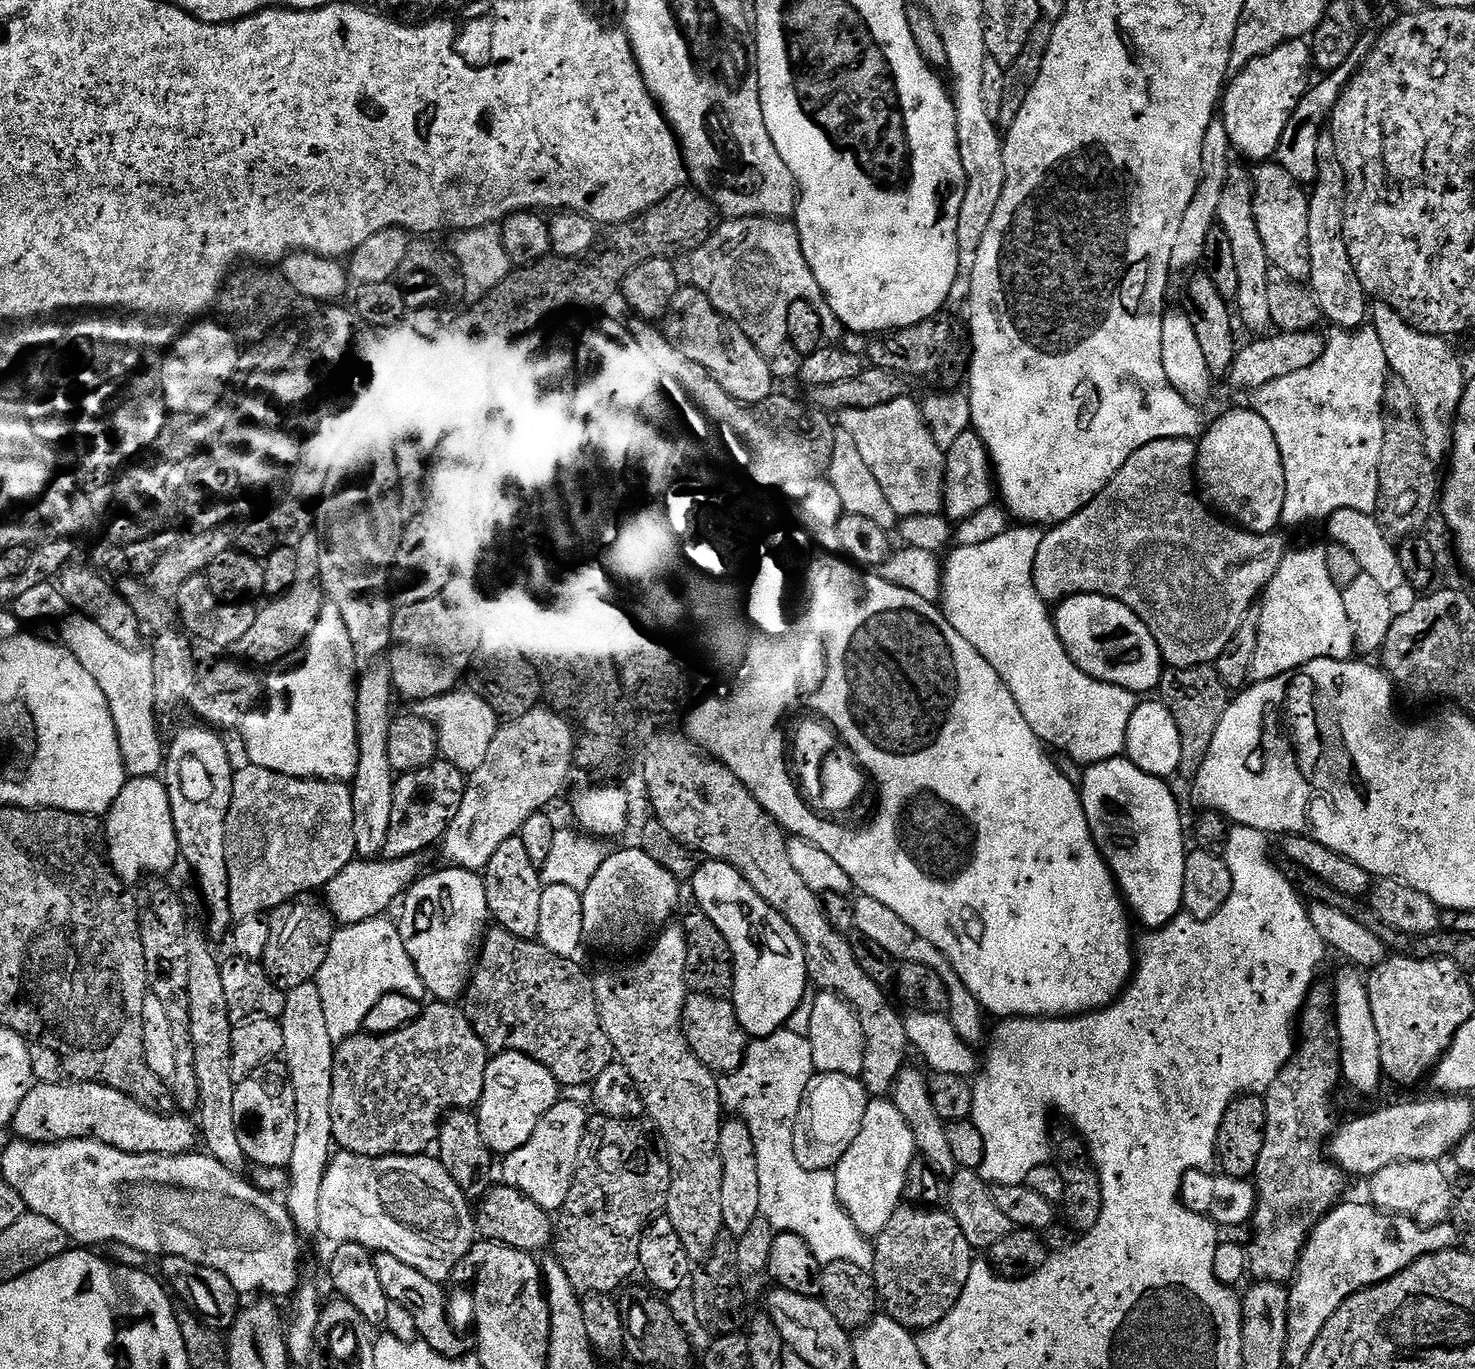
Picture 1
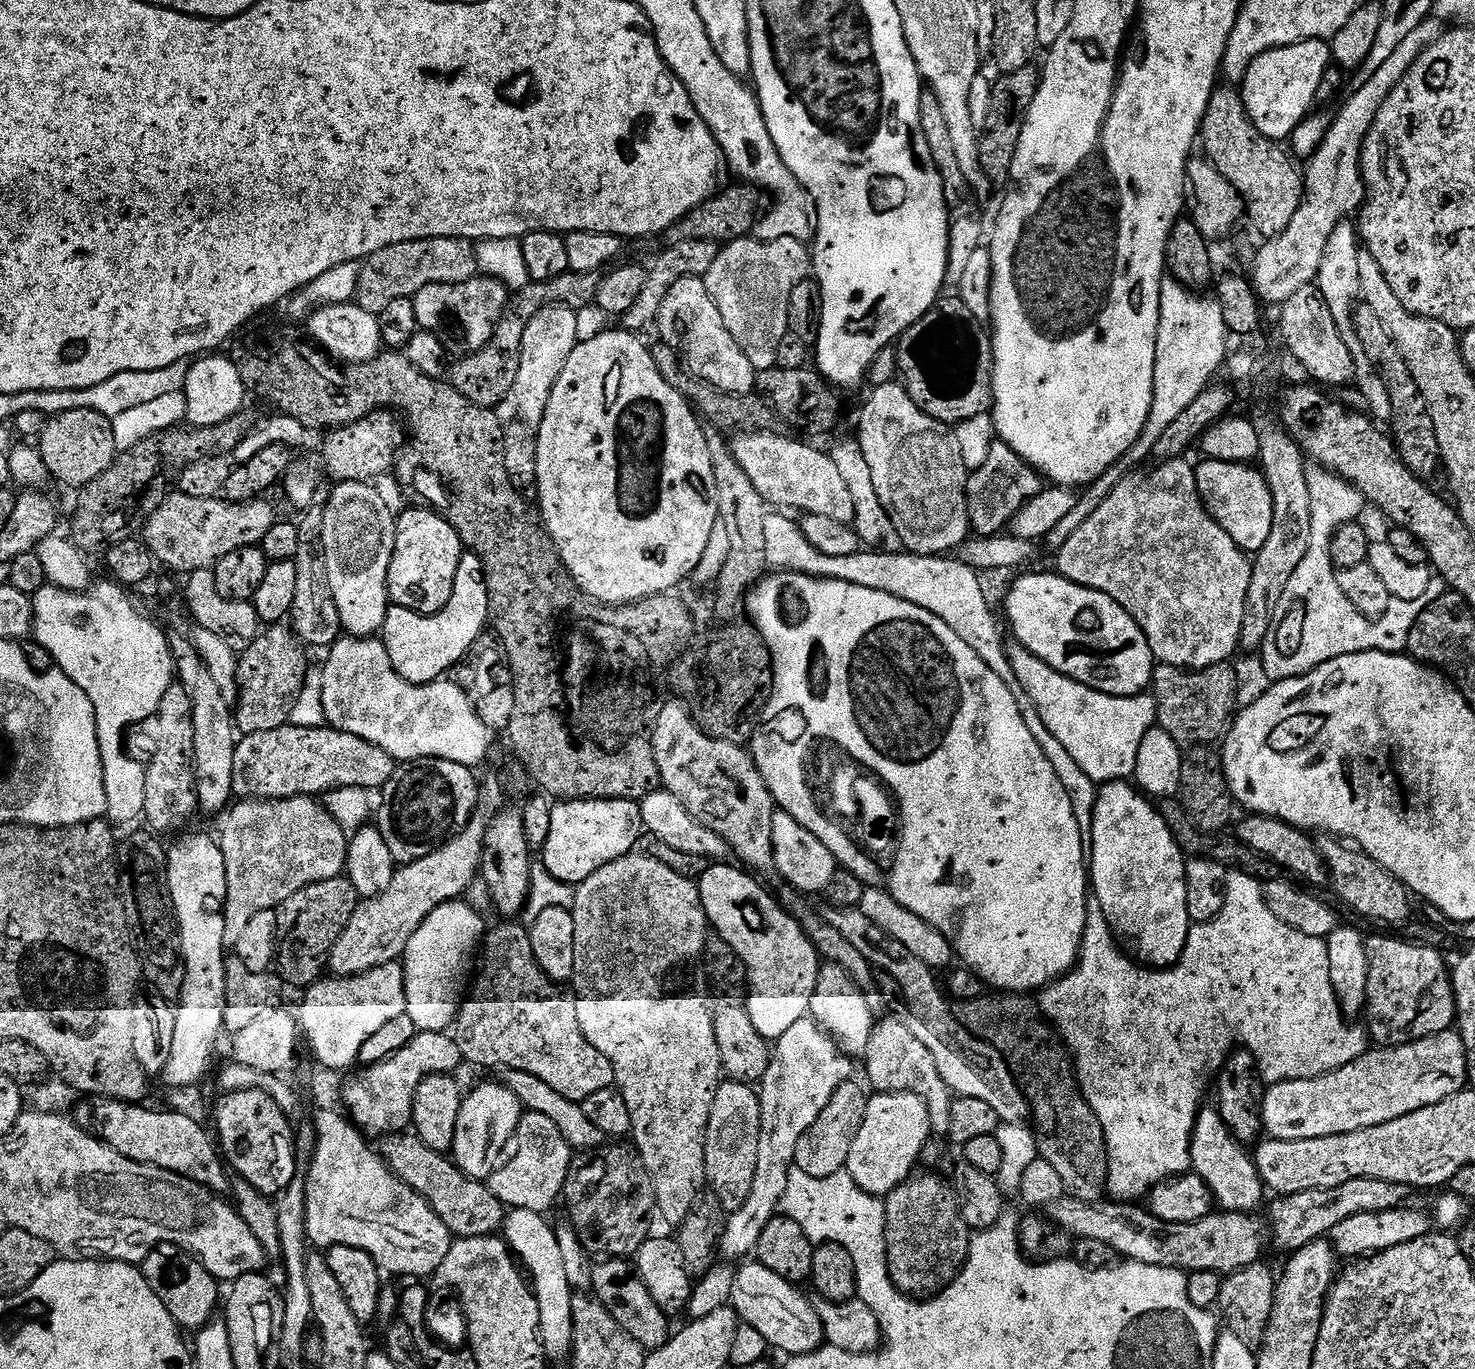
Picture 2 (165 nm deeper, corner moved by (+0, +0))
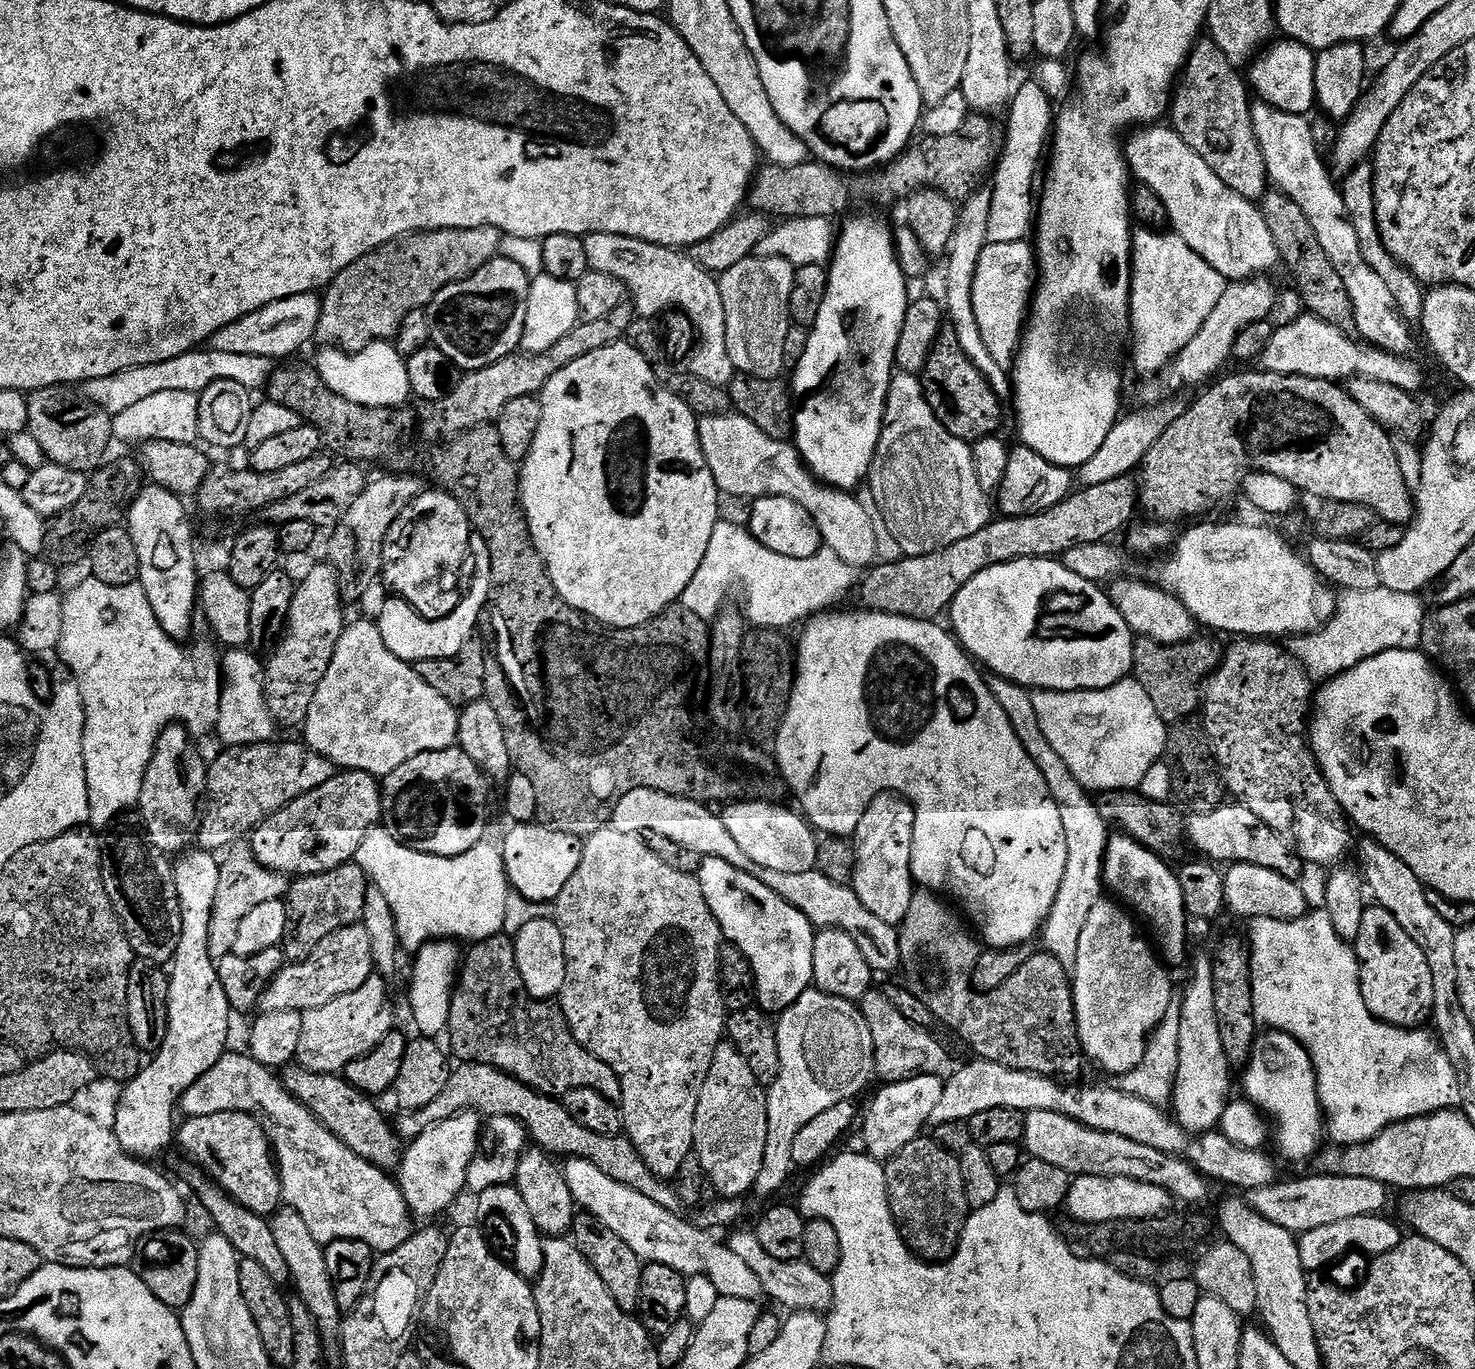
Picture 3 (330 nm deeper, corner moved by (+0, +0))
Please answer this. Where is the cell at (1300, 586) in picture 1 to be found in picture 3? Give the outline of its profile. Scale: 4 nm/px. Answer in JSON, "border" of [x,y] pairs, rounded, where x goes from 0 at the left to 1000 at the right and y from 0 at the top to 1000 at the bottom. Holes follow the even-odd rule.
{"border":[[[938,428],[928,432],[911,432],[906,438],[903,454],[894,462],[878,465],[875,476],[887,495],[900,498],[940,475],[962,474],[966,449],[966,439],[959,432],[946,432]]]}

